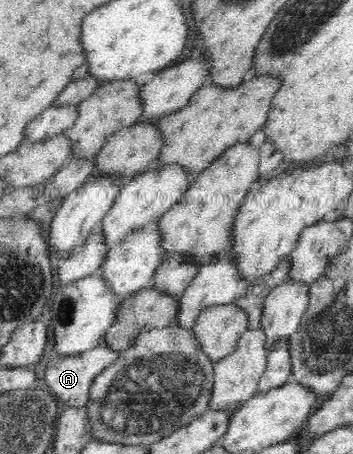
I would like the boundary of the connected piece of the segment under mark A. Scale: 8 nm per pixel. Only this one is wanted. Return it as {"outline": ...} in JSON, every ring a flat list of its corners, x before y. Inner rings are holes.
{"outline":[[104,345,94,347,90,351,83,351,78,355,70,355,70,357,53,356,49,359,46,369,44,369,44,385,48,387,48,391,54,395,63,408,85,407,88,399,89,385,92,380,105,367,114,363,120,351,110,351]]}

